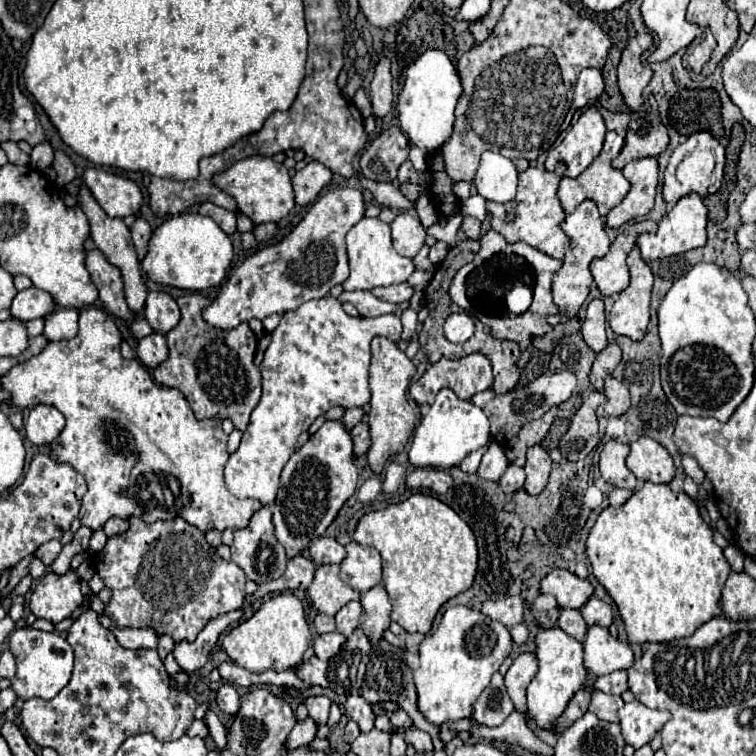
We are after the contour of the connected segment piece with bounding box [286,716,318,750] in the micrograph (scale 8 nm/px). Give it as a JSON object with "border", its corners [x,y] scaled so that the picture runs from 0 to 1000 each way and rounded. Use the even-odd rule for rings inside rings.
{"border":[[[407,947],[405,952],[399,952],[399,955],[394,955],[392,960],[389,960],[389,966],[386,966],[386,971],[381,974],[381,989],[384,992],[389,992],[389,989],[394,989],[394,987],[405,987],[405,984],[410,984],[415,976],[418,976],[418,955]]]}

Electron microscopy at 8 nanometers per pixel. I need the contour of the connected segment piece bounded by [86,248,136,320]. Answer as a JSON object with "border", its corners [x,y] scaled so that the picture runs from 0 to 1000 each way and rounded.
{"border":[[[130,328],[114,331],[114,354],[119,360],[122,373],[130,381],[138,410],[153,421],[177,423],[180,415],[169,407],[164,394],[164,373],[159,357],[148,352]]]}

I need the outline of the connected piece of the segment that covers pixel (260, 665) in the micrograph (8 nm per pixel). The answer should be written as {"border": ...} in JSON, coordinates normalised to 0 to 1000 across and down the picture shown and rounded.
{"border":[[[373,783],[352,794],[331,820],[315,825],[310,833],[304,833],[296,841],[296,860],[312,876],[315,881],[331,886],[331,889],[349,889],[349,886],[384,886],[389,884],[405,857],[413,852],[410,831],[405,823],[402,802],[386,783]]]}

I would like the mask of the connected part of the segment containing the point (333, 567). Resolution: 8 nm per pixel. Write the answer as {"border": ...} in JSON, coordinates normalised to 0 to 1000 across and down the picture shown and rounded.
{"border":[[[431,746],[418,754],[415,770],[407,778],[407,788],[415,804],[426,812],[442,815],[463,794],[474,794],[476,786],[458,775],[447,762],[447,746]]]}

